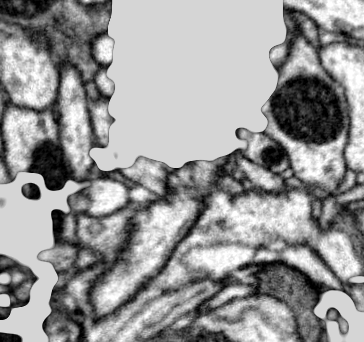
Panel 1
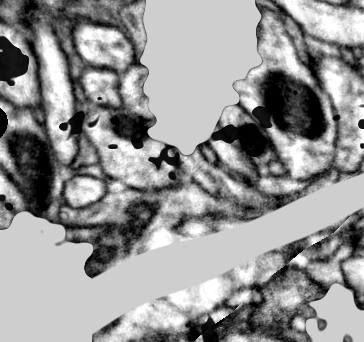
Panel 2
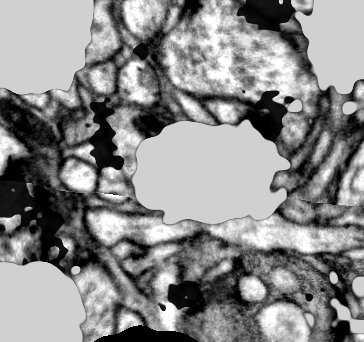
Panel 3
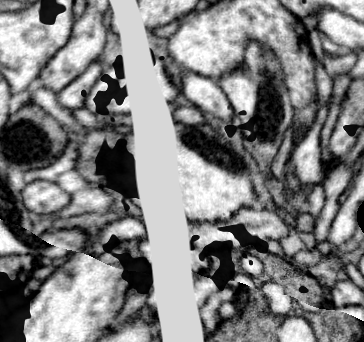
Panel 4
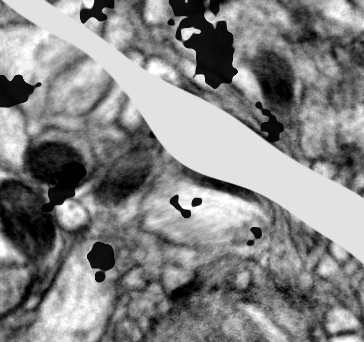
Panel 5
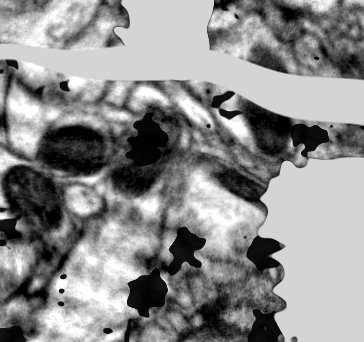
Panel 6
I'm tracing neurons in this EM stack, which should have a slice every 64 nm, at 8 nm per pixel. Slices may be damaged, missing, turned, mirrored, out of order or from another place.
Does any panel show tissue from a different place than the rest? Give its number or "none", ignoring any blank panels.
none

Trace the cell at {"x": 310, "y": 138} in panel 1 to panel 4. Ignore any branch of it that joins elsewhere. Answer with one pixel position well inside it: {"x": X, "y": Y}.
{"x": 213, "y": 43}

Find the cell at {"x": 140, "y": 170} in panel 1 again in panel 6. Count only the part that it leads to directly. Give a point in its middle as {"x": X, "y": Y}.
{"x": 222, "y": 208}

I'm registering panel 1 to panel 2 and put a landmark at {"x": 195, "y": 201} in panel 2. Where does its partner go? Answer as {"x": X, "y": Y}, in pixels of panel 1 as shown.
{"x": 219, "y": 212}

